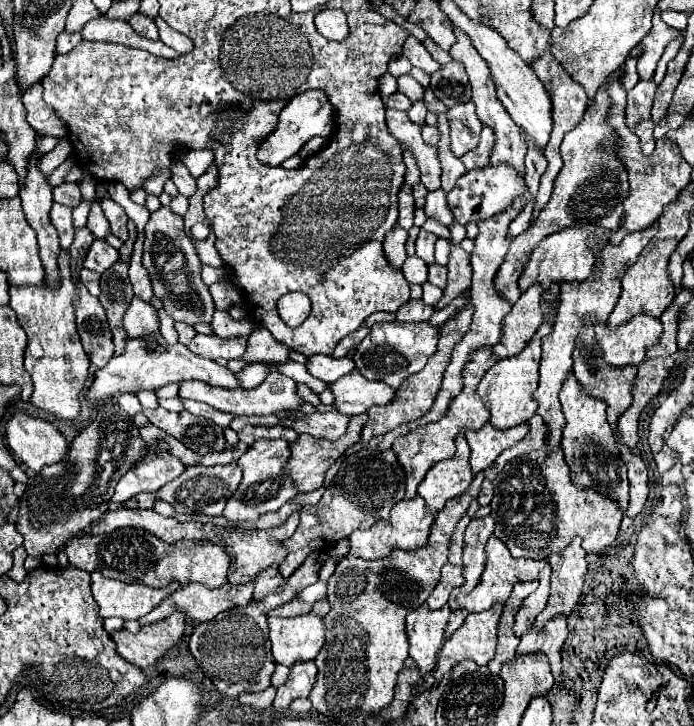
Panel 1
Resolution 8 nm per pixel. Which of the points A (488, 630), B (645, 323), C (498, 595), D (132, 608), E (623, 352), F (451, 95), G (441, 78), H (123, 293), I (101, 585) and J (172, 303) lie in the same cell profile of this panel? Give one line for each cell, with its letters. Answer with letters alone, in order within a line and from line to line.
A
B E
C
D I
F G
H
J

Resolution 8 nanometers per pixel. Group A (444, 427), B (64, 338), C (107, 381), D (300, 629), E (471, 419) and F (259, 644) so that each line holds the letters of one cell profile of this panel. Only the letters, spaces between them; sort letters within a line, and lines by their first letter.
A E
B
C
D
F

